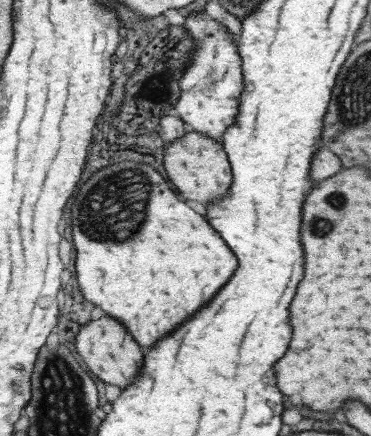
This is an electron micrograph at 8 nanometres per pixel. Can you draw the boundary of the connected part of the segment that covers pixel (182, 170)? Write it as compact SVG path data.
M188 130L182 137L166 143L164 167L169 184L183 194L183 201L197 200L201 204L210 204L226 195L233 177L228 154L224 146L215 139L204 137L203 133Z

